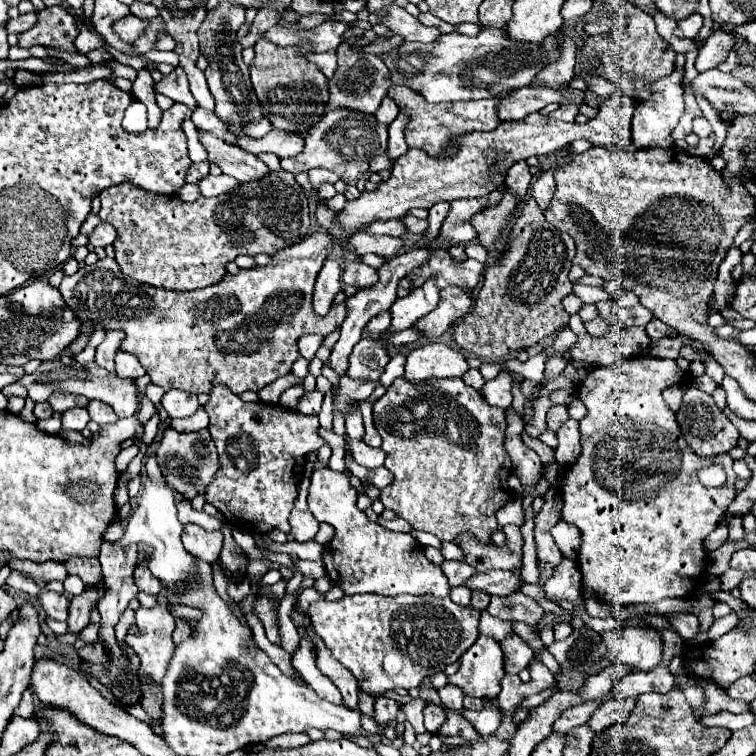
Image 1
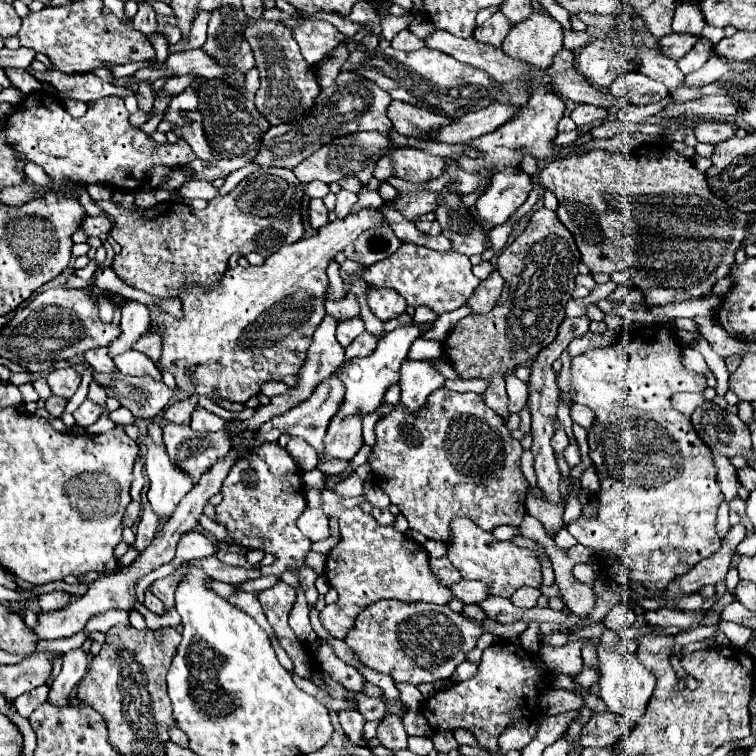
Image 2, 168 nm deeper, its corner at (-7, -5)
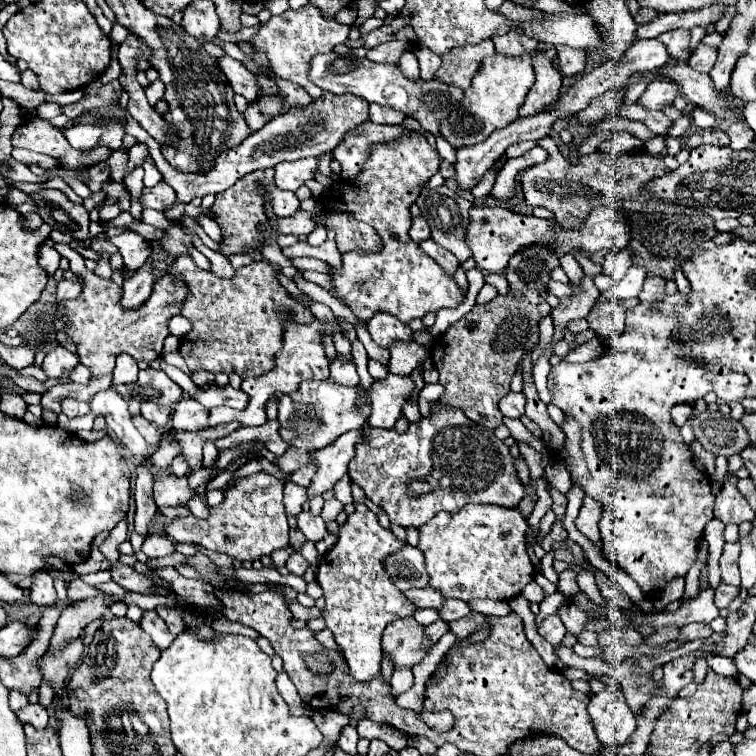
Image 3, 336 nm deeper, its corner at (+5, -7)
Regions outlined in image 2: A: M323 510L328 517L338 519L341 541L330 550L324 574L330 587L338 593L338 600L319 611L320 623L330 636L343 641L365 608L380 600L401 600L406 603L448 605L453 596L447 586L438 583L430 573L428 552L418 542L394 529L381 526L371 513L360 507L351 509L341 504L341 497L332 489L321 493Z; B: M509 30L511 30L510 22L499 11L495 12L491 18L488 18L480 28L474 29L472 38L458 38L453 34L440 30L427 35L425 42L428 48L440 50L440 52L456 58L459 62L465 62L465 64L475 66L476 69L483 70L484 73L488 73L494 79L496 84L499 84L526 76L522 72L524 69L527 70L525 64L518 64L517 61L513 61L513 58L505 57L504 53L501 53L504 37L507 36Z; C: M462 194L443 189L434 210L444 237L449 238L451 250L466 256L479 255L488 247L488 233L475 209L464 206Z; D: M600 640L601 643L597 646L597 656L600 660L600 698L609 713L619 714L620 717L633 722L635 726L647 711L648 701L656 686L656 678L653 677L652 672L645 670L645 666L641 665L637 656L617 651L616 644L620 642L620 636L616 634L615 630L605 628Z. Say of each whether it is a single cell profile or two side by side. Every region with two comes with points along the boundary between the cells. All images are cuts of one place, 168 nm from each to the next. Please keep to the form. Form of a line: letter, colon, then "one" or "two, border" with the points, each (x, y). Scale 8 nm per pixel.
A: one
B: two, border (473, 36), (481, 44), (500, 47)
C: one
D: one

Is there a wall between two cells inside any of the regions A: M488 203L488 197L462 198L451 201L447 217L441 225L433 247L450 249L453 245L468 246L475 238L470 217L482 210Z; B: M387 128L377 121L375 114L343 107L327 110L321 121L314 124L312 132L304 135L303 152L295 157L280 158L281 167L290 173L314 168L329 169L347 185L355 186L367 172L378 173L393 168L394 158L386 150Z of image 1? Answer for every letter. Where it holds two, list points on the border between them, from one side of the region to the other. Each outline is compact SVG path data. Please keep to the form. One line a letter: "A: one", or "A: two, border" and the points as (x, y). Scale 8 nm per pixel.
A: one
B: two, border (386, 150), (375, 156), (368, 163), (369, 171)

